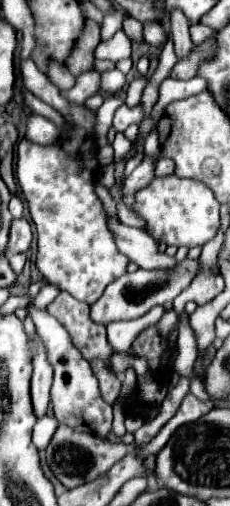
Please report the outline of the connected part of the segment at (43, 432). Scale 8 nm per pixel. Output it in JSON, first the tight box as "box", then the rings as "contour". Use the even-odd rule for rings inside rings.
{"box":[32,413,58,451],"contour":[[[52,413],[36,421],[32,441],[34,441],[34,445],[36,445],[40,451],[44,451],[44,449],[48,447],[48,443],[50,443],[50,439],[52,439],[52,435],[56,433],[56,427],[58,427],[58,421],[56,421],[56,417],[54,417]]]}

